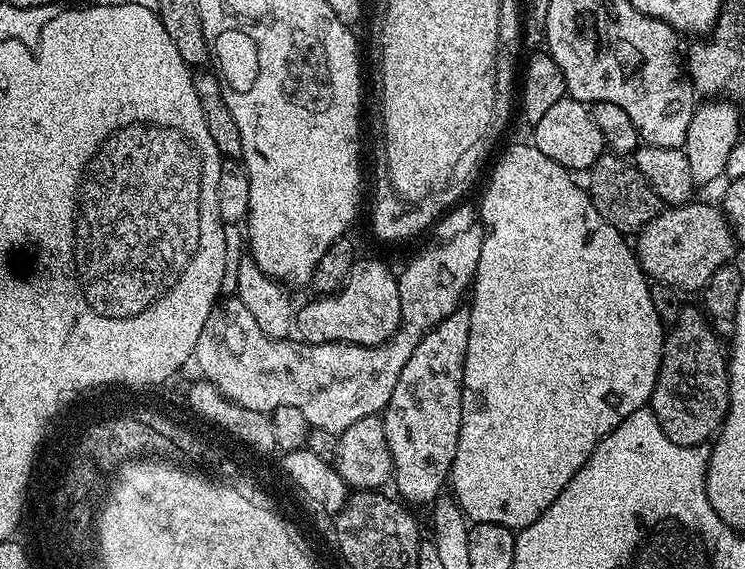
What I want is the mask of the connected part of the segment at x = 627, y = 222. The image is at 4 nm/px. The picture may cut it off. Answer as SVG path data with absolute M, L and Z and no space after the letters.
M605 154L596 160L596 165L587 173L586 191L591 196L598 214L610 222L618 231L625 234L639 233L662 210L658 194L646 182L643 174L636 169L635 163L615 154Z

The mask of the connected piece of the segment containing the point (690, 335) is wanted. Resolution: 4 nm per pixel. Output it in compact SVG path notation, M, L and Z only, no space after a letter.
M681 307L679 318L667 329L650 401L666 438L687 448L707 445L719 432L728 412L726 348L720 345L709 317L696 308Z

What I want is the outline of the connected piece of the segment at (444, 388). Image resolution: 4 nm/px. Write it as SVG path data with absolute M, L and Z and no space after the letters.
M461 306L453 310L443 322L435 324L422 338L422 342L414 346L414 354L410 354L410 362L402 366L402 374L398 374L398 386L394 386L394 394L390 394L388 407L382 413L386 446L390 446L392 459L391 483L396 484L397 490L400 491L399 499L409 505L431 505L441 495L439 492L443 486L445 488L449 483L458 446L458 434L462 426L464 359L469 338L470 314L467 307Z

